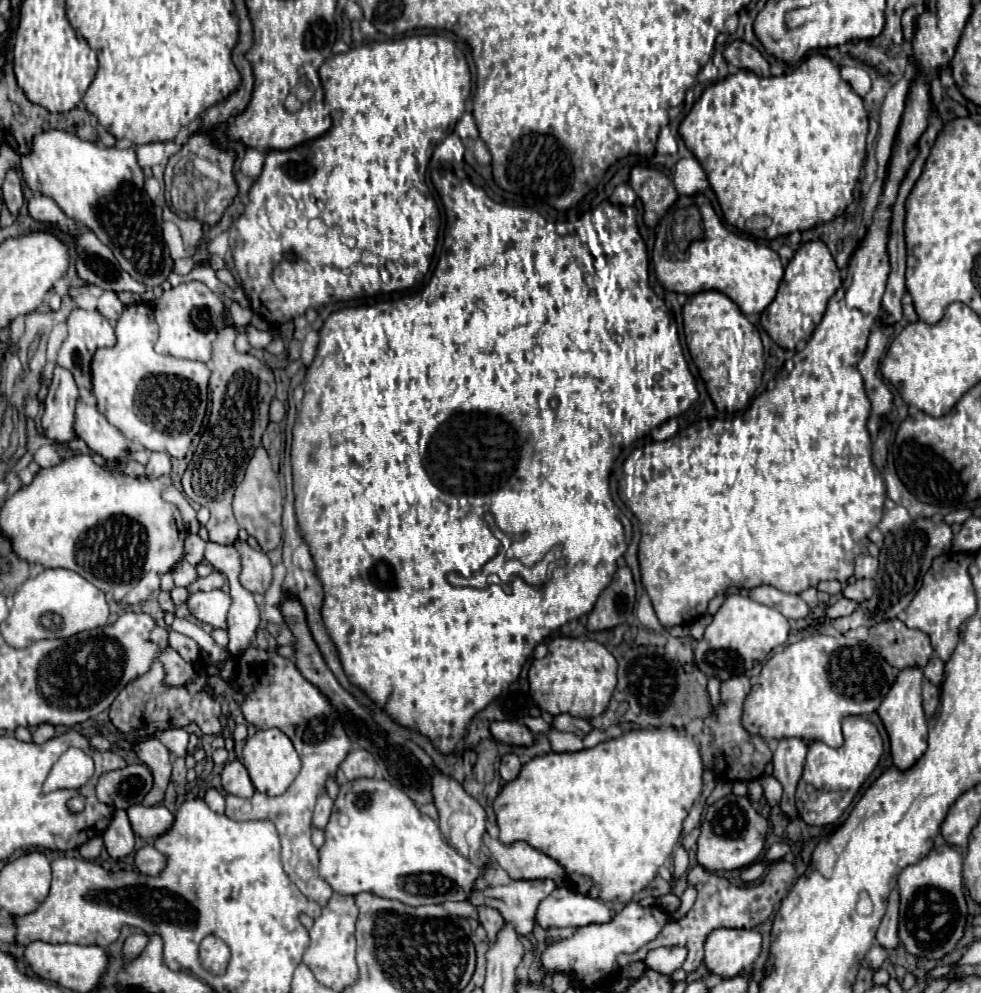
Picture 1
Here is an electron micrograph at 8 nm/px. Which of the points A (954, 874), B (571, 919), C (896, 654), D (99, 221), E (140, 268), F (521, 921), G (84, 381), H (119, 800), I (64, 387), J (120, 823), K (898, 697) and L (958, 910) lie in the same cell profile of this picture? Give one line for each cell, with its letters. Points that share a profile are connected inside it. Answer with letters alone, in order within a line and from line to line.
A L
B
C
D E
F
G
H
I
J
K

